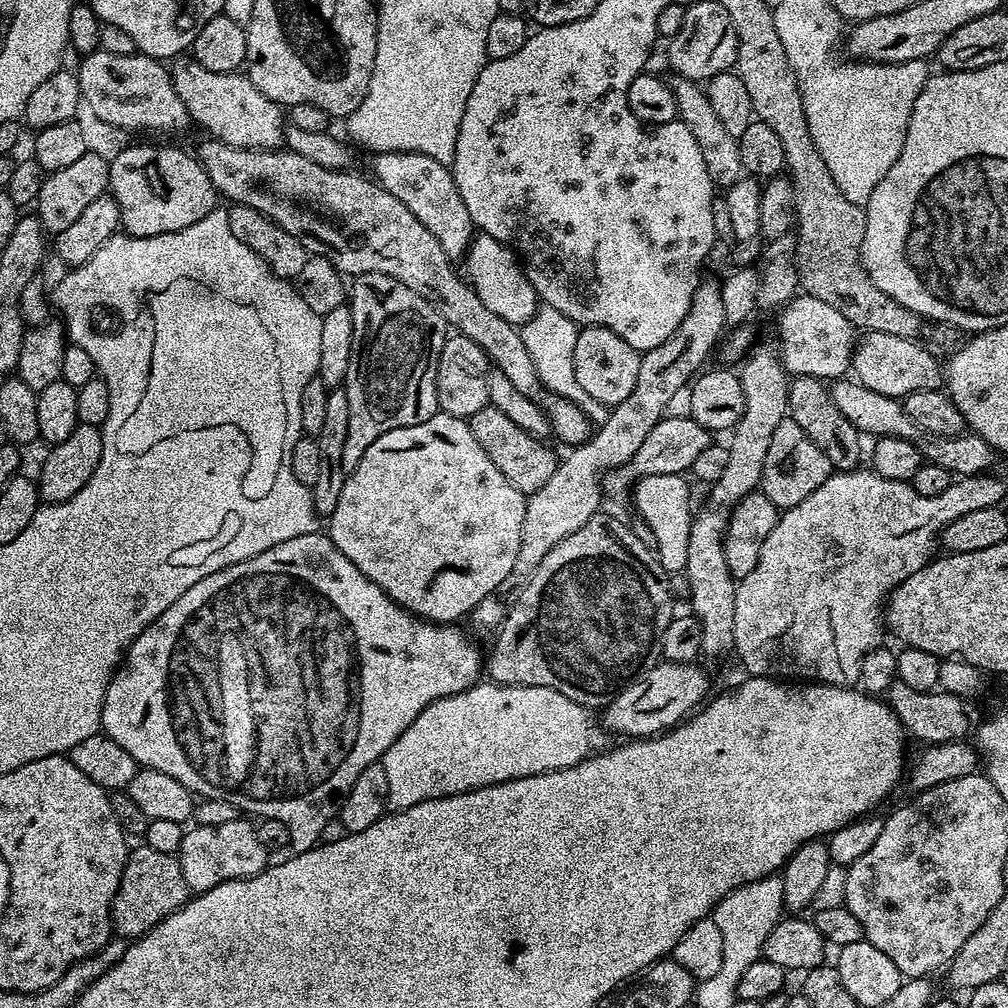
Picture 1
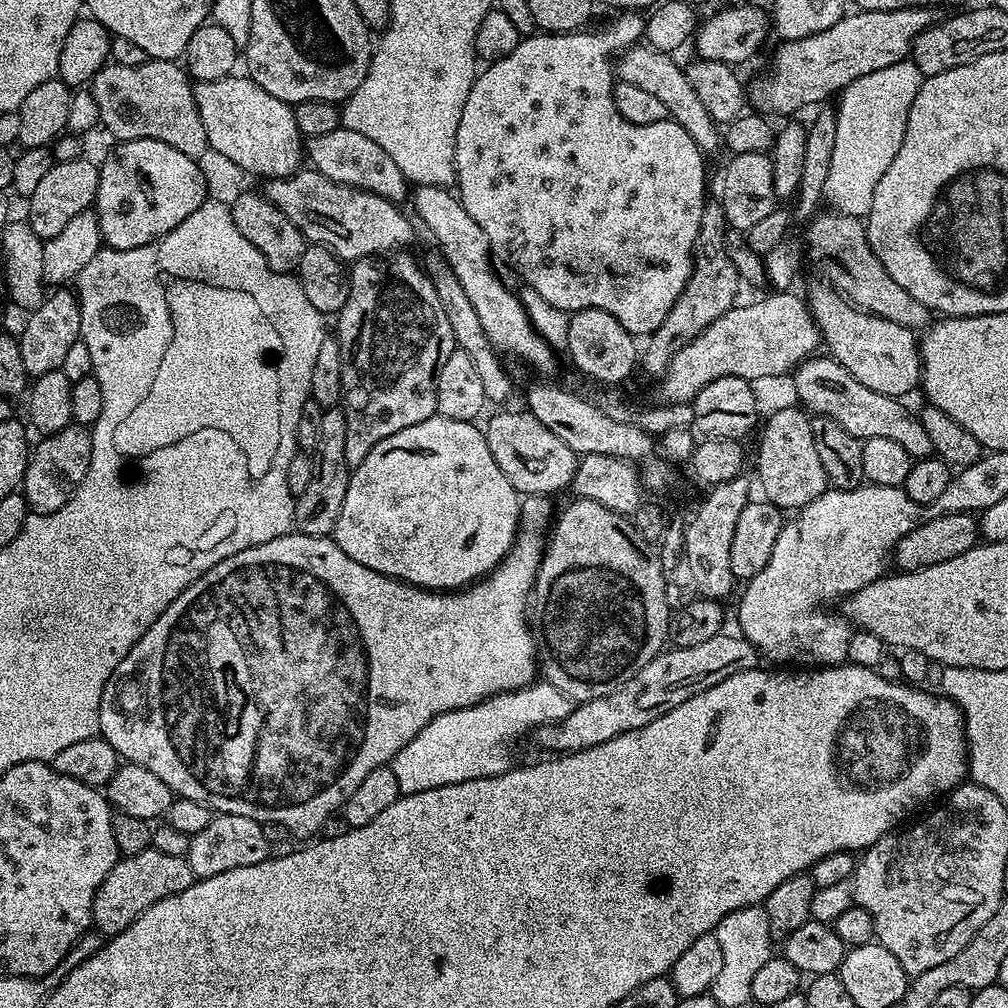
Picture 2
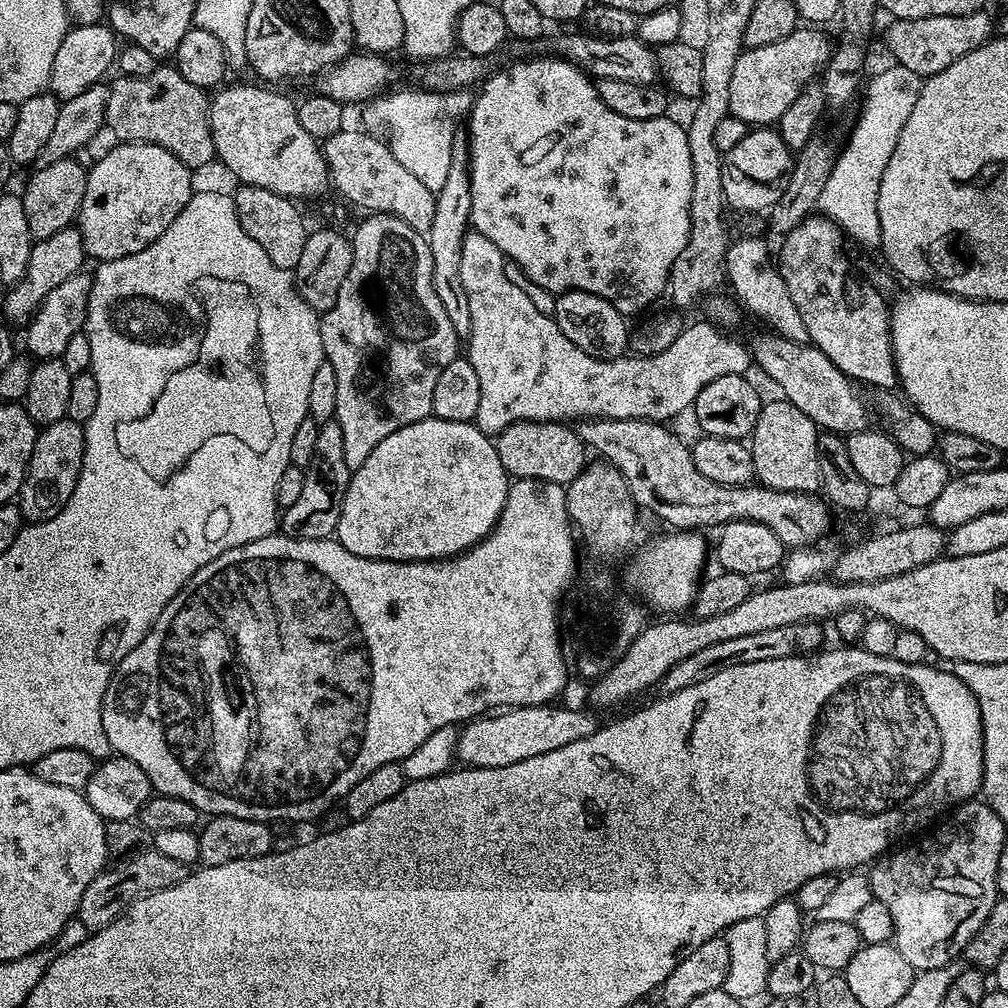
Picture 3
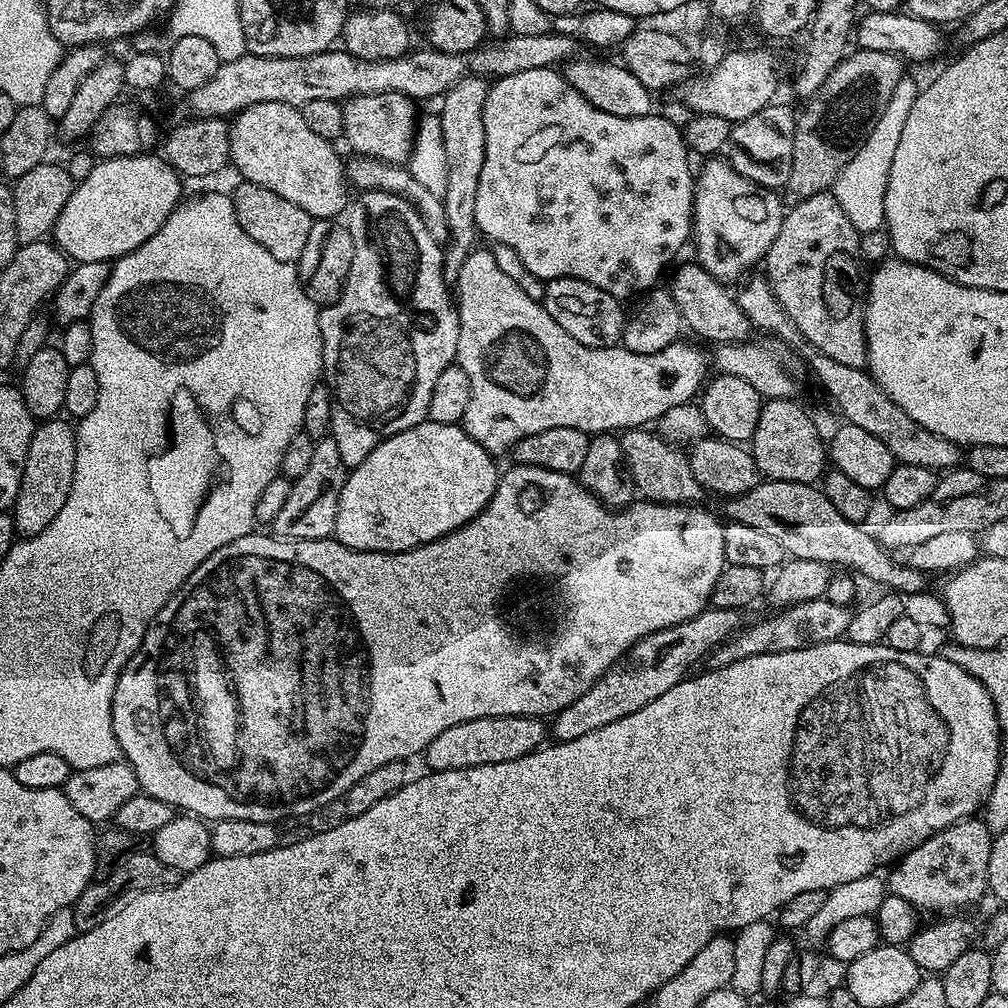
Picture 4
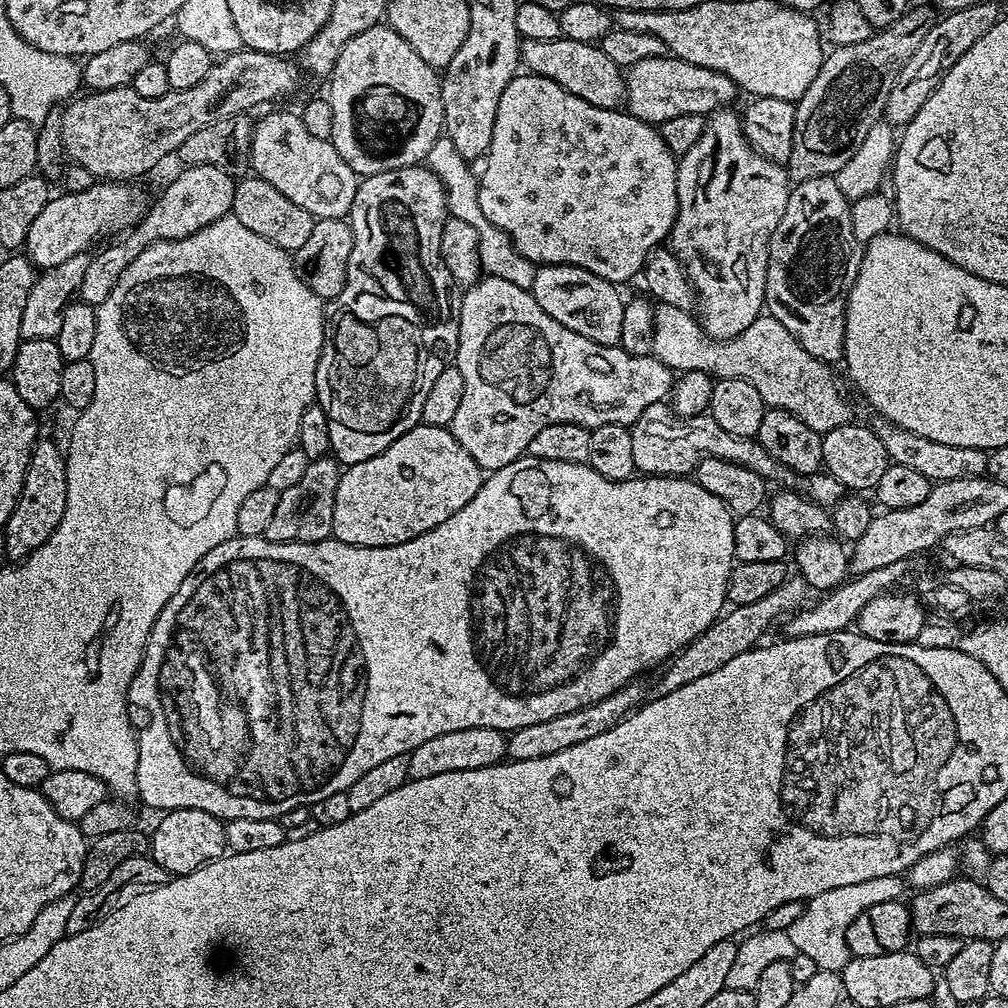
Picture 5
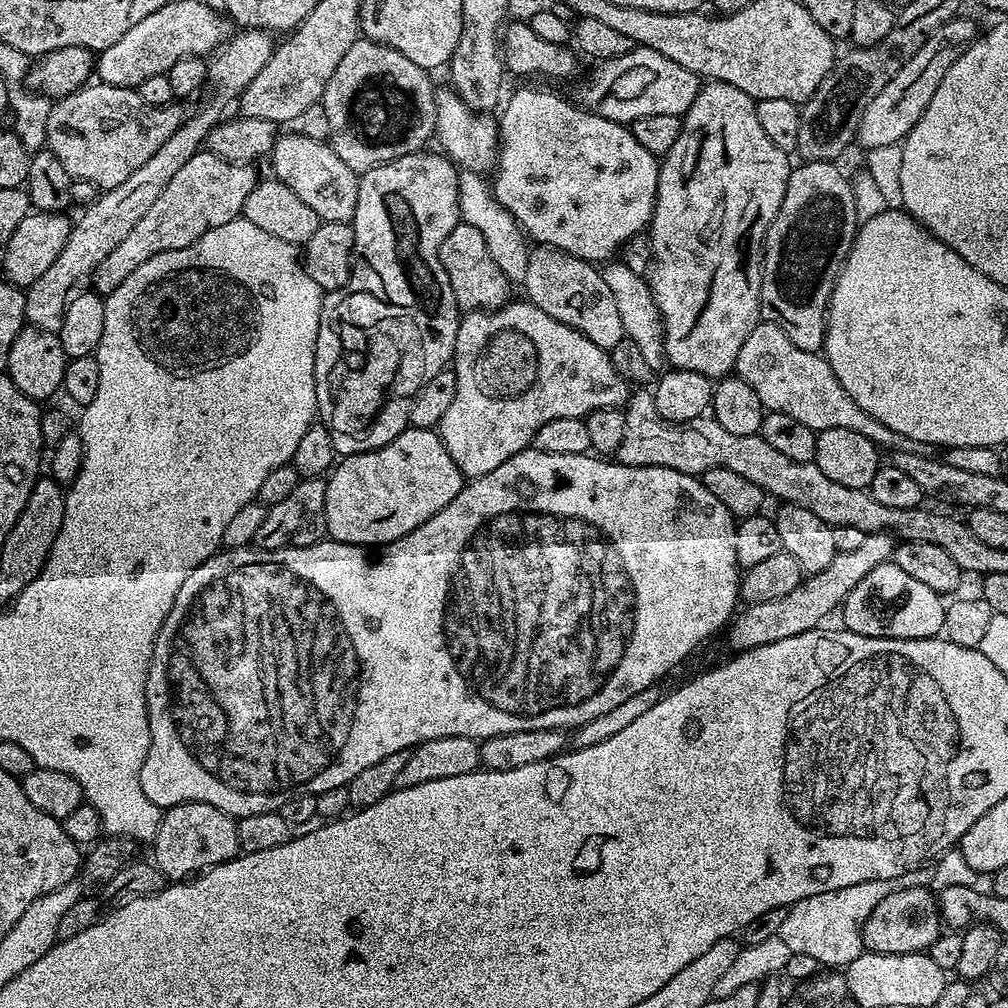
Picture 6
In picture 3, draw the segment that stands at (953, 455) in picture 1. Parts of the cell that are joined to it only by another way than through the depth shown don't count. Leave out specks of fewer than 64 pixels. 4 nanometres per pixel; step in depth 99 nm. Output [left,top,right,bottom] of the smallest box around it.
[750,334,869,434]

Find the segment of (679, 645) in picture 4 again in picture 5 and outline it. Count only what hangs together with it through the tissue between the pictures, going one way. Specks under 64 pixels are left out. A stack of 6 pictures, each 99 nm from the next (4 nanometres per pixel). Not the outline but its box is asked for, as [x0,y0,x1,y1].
[507,682,645,759]

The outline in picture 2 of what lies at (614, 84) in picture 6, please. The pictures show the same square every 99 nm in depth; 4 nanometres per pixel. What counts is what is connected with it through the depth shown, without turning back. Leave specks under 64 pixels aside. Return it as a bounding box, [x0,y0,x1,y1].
[750,7,936,117]

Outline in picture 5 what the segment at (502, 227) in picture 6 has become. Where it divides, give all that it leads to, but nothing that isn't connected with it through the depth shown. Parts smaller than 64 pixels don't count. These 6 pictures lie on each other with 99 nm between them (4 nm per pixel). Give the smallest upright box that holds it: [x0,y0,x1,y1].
[426,135,537,290]

